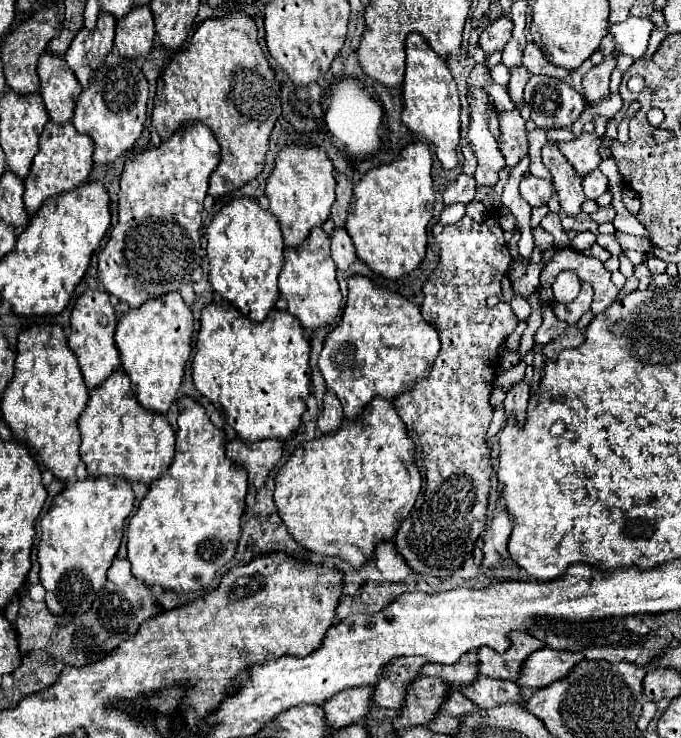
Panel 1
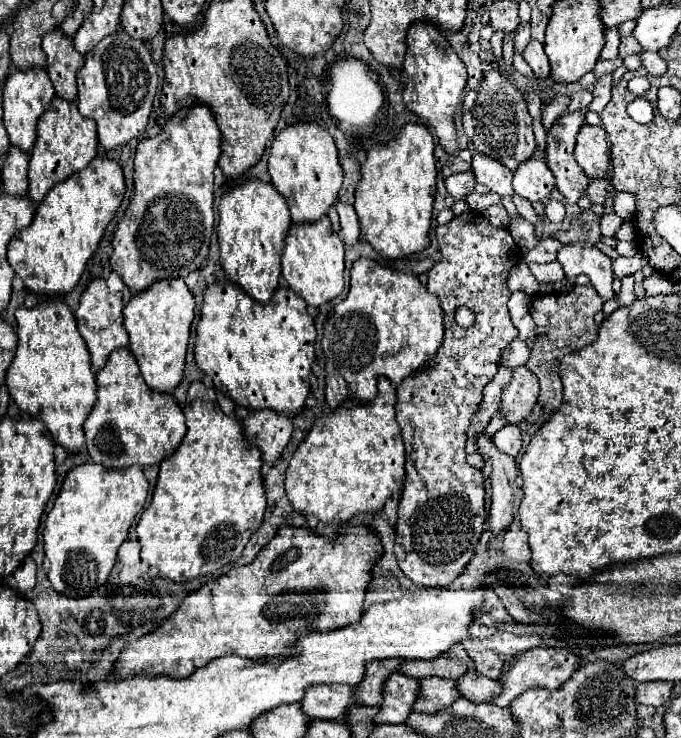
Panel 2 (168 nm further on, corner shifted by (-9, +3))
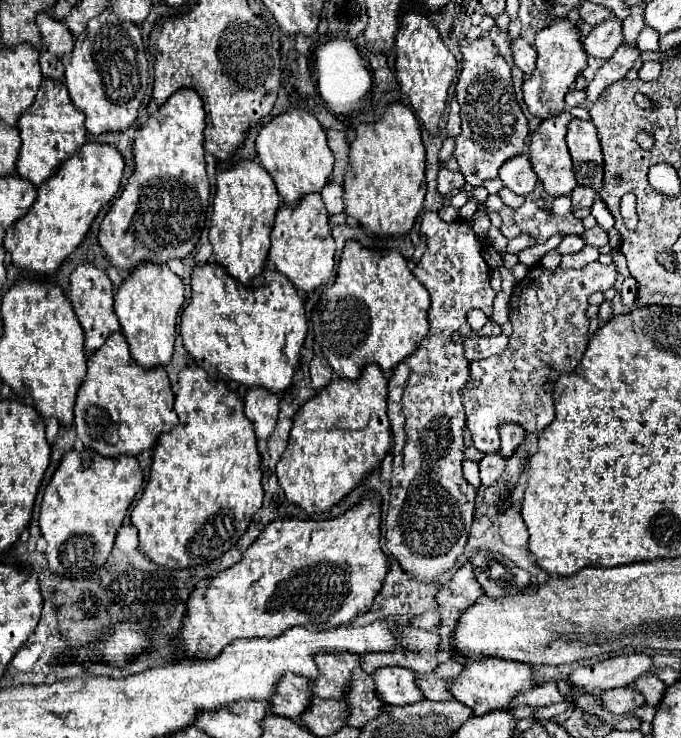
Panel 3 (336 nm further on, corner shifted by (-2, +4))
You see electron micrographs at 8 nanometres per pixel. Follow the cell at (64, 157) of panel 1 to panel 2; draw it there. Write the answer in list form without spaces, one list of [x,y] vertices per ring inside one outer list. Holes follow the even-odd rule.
[[[55,97],[55,101],[47,109],[45,117],[41,117],[37,127],[37,141],[29,161],[29,197],[41,203],[53,185],[85,169],[97,157],[97,147],[99,139],[97,139],[95,121],[81,117],[75,103]]]

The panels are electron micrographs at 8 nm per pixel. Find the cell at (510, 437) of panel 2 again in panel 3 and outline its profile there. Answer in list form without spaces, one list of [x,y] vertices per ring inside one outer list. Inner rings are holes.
[[[488,456],[486,460],[480,462],[480,480],[482,480],[482,486],[490,486],[494,484],[502,472],[504,472],[504,466],[502,460],[498,460],[498,456]]]

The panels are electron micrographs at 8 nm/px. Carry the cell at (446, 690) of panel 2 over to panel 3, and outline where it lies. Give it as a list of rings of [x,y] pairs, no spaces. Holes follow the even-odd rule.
[[[378,668],[374,674],[374,692],[382,702],[388,704],[414,704],[416,700],[424,698],[418,694],[414,684],[414,672],[408,668]]]

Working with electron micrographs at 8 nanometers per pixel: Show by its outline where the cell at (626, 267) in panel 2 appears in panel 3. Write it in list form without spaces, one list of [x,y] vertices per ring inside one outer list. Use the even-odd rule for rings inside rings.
[[[592,262],[582,270],[562,268],[546,270],[542,264],[532,266],[528,274],[514,286],[510,298],[510,324],[512,334],[508,348],[498,356],[490,356],[486,360],[476,360],[470,364],[470,376],[466,386],[462,388],[462,402],[466,408],[466,428],[472,434],[474,448],[492,454],[498,450],[500,444],[500,424],[514,422],[522,426],[526,432],[544,430],[554,420],[554,404],[552,392],[554,384],[562,374],[570,374],[582,360],[582,354],[588,344],[588,296],[596,290],[608,290],[614,286],[616,280],[616,266],[602,266],[600,262]]]

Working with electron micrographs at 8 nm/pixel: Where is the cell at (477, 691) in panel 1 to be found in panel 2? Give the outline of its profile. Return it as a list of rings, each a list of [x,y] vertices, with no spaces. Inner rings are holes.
[[[469,669],[469,673],[465,673],[465,677],[457,679],[457,687],[461,689],[461,695],[469,701],[475,701],[475,703],[489,703],[493,701],[495,697],[499,697],[501,693],[501,683],[495,681],[495,679],[489,679],[481,673],[477,673],[475,669]]]

